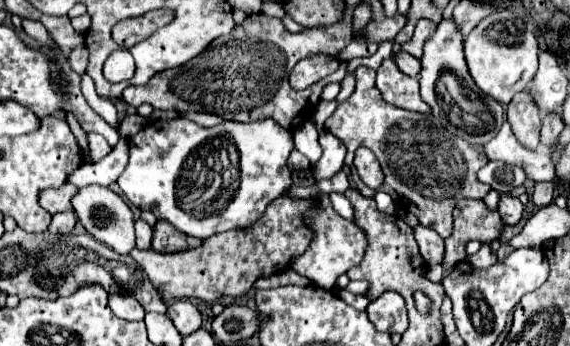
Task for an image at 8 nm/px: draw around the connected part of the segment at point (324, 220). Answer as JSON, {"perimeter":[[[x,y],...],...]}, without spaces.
{"perimeter":[[[317,195],[311,213],[313,213],[313,223],[311,223],[313,239],[311,239],[307,251],[291,261],[291,269],[299,275],[309,277],[317,287],[321,287],[325,291],[335,291],[339,275],[343,275],[347,269],[361,263],[363,253],[367,249],[367,237],[355,223],[339,217],[333,211],[329,195]]]}

